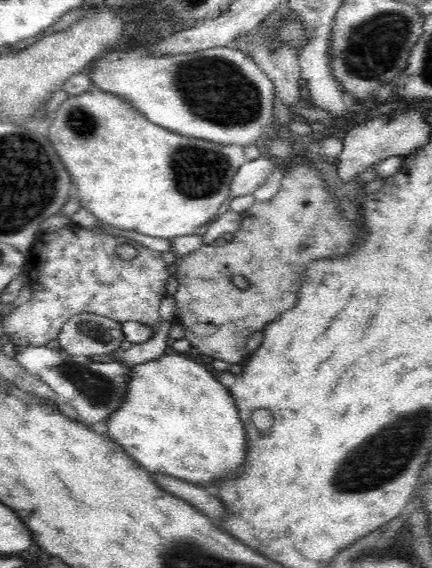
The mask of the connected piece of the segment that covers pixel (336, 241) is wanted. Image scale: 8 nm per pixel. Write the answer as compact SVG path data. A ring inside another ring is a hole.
M301 164L297 168L287 169L287 173L281 180L281 190L267 202L255 202L255 204L241 213L241 226L237 228L237 233L234 234L232 241L227 241L224 246L203 246L190 252L188 255L181 257L173 267L173 274L178 281L177 291L174 294L176 301L176 315L175 321L184 328L184 336L187 340L190 340L190 344L195 346L201 354L207 354L213 359L224 360L230 364L243 363L248 355L245 348L247 346L248 338L257 331L263 331L264 328L273 320L277 320L277 317L281 313L287 312L295 306L298 299L298 292L300 291L300 282L304 275L305 269L308 264L314 260L320 258L337 258L337 256L345 256L353 244L359 244L361 242L361 230L349 222L347 219L341 217L341 210L339 207L339 200L334 199L334 195L324 186L323 181L320 179L318 170L311 164ZM231 276L241 276L249 282L249 288L242 290L239 286L235 286L231 281Z

